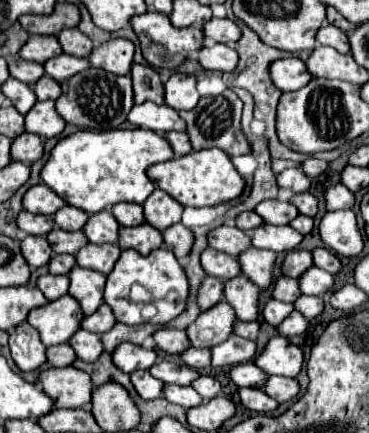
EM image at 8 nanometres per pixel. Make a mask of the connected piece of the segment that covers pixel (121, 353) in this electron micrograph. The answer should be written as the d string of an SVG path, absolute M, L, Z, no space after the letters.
M122 343L112 355L114 365L122 369L124 373L134 373L138 369L150 369L156 363L156 359L158 355L154 349L144 349L132 343Z

